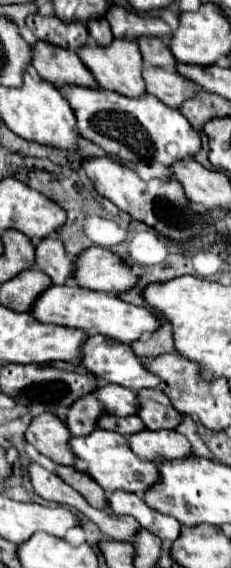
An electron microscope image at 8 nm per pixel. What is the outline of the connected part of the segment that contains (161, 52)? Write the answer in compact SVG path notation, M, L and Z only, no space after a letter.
M138 37L136 43L140 47L144 63L154 65L154 67L162 67L166 71L174 71L176 59L162 39L158 39L158 37Z

